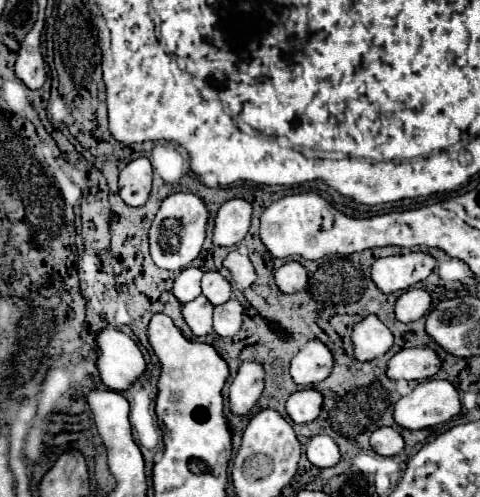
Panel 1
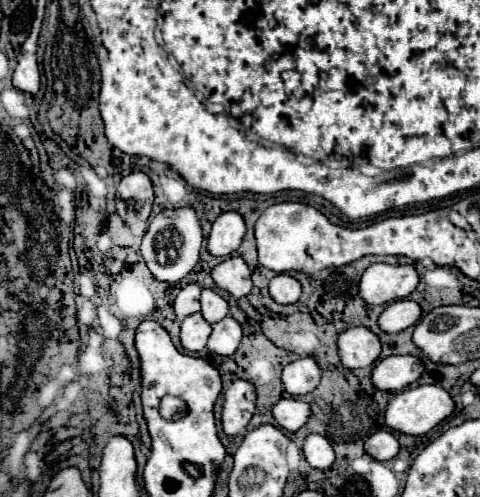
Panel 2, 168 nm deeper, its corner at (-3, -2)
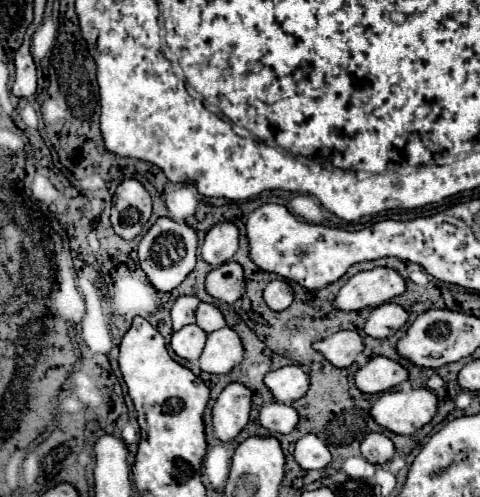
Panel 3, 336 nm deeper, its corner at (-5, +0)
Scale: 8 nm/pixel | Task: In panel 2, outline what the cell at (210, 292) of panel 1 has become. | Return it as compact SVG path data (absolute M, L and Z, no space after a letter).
M202 288L202 296L200 296L200 304L202 304L202 314L204 318L214 324L218 320L222 320L224 316L228 316L230 308L228 308L228 302L214 290L210 288Z

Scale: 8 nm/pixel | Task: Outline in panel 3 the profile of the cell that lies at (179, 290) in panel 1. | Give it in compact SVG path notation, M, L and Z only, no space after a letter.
M180 296L170 314L172 314L172 330L180 330L186 324L194 324L194 312L198 308L200 300L196 296Z

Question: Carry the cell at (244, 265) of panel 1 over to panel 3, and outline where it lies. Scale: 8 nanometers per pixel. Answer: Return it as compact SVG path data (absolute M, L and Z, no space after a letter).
M226 262L206 276L206 292L216 300L234 304L244 296L244 274L238 262Z

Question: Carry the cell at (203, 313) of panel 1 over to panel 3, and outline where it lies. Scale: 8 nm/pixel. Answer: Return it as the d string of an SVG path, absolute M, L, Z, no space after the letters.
M188 324L172 334L170 346L176 352L176 356L196 362L204 350L204 342L206 342L204 330L198 328L198 324Z

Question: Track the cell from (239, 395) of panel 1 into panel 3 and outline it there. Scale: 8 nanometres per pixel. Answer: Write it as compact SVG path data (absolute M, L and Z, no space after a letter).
M228 384L212 408L212 428L218 440L230 442L248 422L250 414L250 390L244 384Z

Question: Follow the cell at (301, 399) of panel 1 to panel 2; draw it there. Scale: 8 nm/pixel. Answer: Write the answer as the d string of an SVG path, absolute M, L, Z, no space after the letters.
M284 398L272 408L272 414L274 414L278 426L282 426L290 432L296 432L310 420L312 410L310 410L308 402L302 402L296 398Z

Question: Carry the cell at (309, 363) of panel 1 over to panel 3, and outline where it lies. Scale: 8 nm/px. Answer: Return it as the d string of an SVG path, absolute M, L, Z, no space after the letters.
M292 364L266 374L264 384L272 392L272 398L282 404L292 404L294 400L302 398L308 390L308 374Z

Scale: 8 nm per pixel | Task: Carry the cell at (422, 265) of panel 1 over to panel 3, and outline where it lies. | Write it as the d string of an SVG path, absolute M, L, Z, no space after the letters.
M374 268L352 276L336 294L334 306L338 310L356 312L362 308L376 308L390 298L402 294L406 284L402 276L392 268Z

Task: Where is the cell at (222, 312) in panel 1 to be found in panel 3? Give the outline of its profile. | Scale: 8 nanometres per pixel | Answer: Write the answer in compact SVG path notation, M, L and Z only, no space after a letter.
M228 326L208 334L206 348L198 360L200 370L210 374L228 374L234 366L242 362L240 348L242 342L238 334Z

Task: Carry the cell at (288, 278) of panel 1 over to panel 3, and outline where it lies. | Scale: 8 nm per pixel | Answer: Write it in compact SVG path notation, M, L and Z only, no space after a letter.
M272 280L266 288L264 288L264 302L268 304L270 310L280 312L286 310L294 300L292 288L284 282L284 280Z

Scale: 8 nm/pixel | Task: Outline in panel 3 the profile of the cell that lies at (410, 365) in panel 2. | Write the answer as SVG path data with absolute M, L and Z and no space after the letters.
M384 356L372 358L368 364L358 368L358 372L354 374L354 382L358 390L368 392L368 394L386 392L392 386L402 384L404 380L408 380L406 368L402 368L398 362L384 358Z

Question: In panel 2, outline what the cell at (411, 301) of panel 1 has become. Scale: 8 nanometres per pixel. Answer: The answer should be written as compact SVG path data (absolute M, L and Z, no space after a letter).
M396 300L380 314L380 328L384 332L402 332L422 318L422 308L414 300Z

